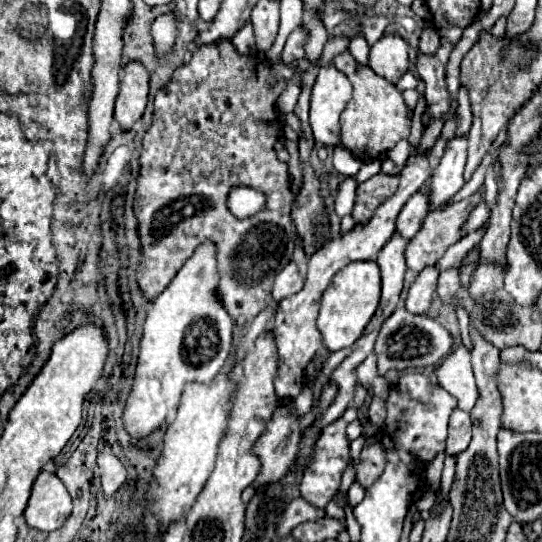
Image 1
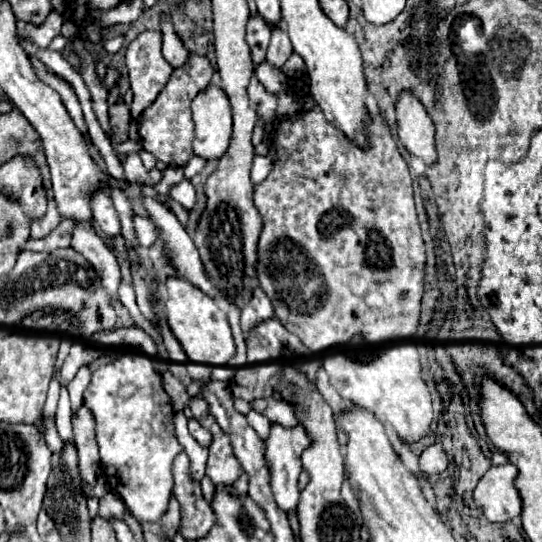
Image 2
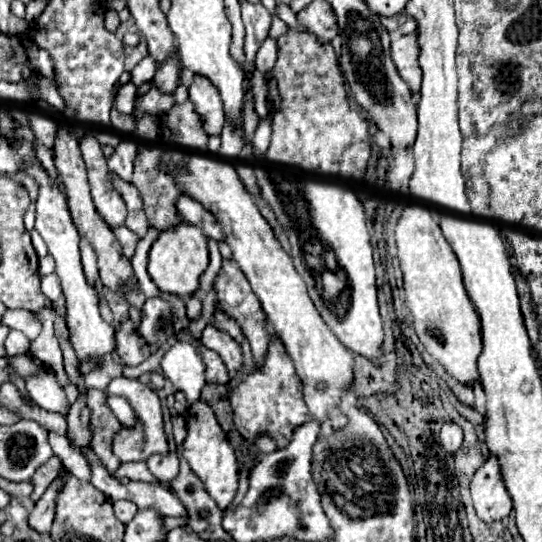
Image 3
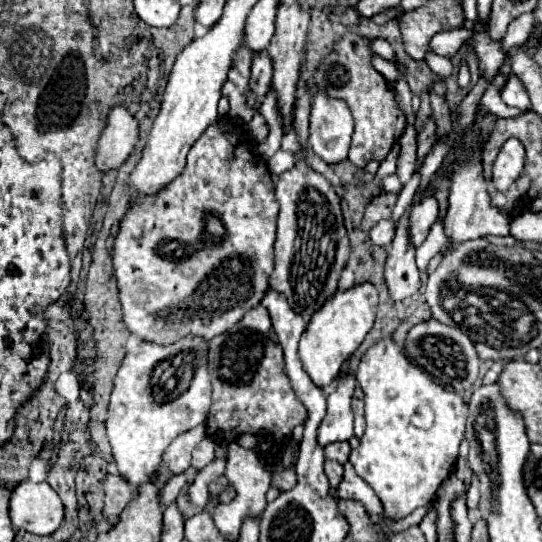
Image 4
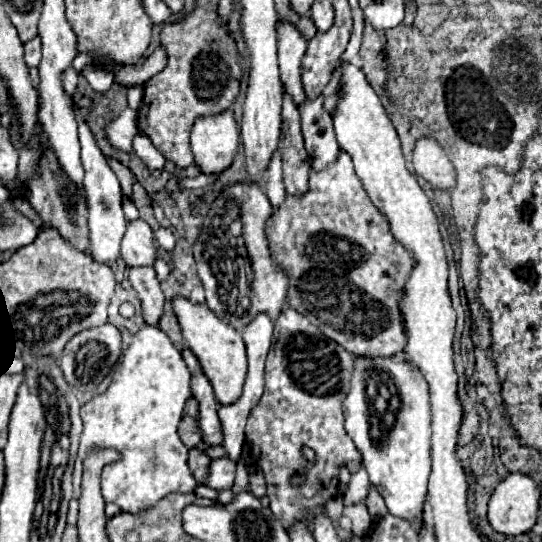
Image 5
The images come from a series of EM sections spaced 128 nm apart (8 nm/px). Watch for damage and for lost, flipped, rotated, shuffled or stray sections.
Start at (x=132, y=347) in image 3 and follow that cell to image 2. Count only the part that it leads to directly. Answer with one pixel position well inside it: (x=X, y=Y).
(x=83, y=240)

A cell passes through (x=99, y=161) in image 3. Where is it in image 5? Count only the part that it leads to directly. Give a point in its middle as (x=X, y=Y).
(x=166, y=242)

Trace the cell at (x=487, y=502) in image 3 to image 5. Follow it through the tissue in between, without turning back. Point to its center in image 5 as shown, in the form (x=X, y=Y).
(x=514, y=506)

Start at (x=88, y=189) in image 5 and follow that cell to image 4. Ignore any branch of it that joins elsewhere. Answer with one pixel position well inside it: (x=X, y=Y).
(x=438, y=243)

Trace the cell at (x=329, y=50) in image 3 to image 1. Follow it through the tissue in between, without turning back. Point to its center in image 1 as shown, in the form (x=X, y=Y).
(x=215, y=126)

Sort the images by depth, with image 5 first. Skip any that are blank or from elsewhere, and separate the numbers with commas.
5, 4, 2, 1, 3

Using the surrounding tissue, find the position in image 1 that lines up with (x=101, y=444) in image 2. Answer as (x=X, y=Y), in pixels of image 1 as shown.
(x=441, y=457)

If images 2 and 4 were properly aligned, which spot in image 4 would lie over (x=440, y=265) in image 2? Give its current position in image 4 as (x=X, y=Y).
(x=100, y=250)

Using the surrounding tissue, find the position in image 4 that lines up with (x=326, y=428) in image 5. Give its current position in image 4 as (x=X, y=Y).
(x=215, y=428)

